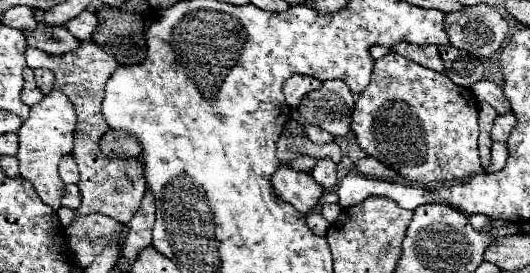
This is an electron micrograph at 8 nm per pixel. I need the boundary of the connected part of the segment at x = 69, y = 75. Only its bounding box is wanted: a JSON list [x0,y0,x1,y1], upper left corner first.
[24,42,146,226]

